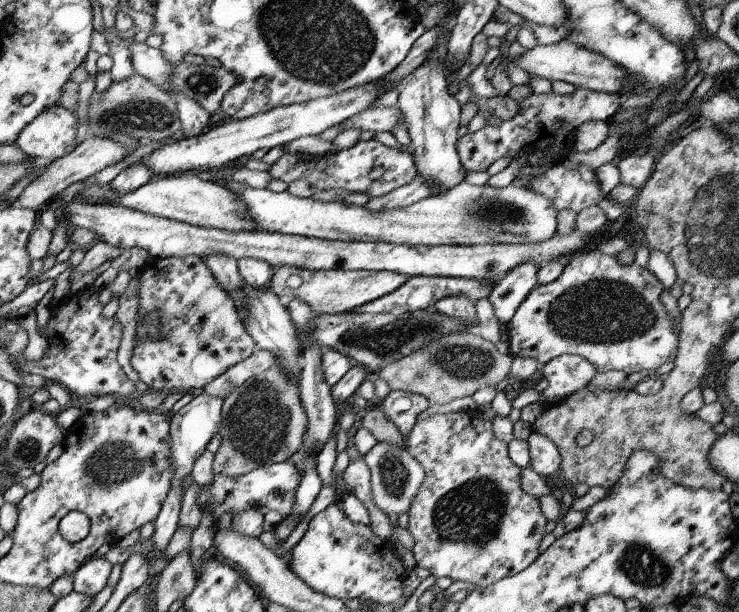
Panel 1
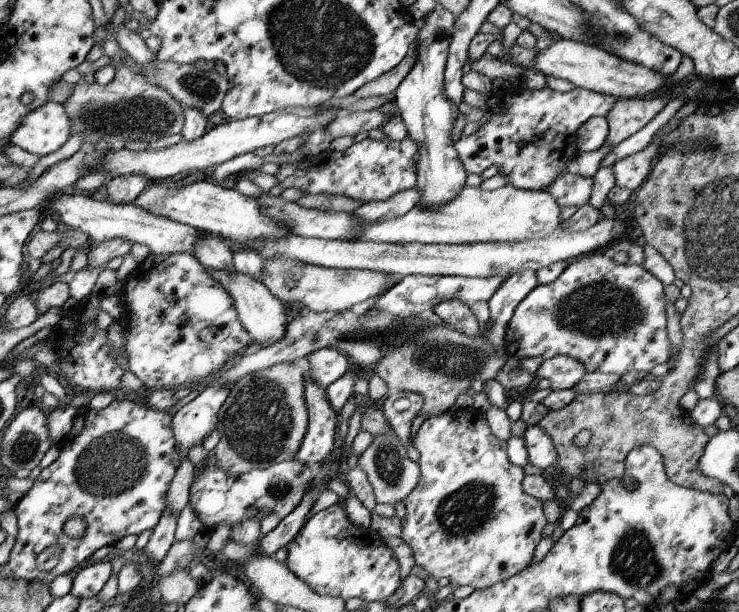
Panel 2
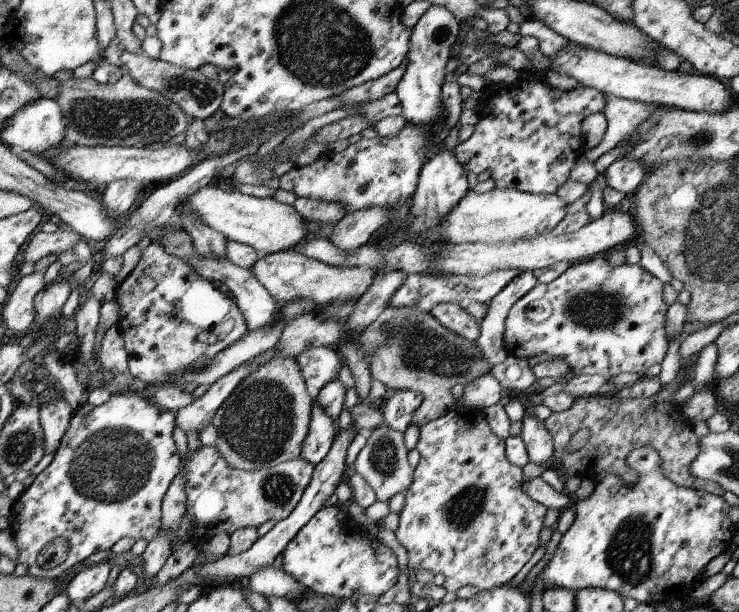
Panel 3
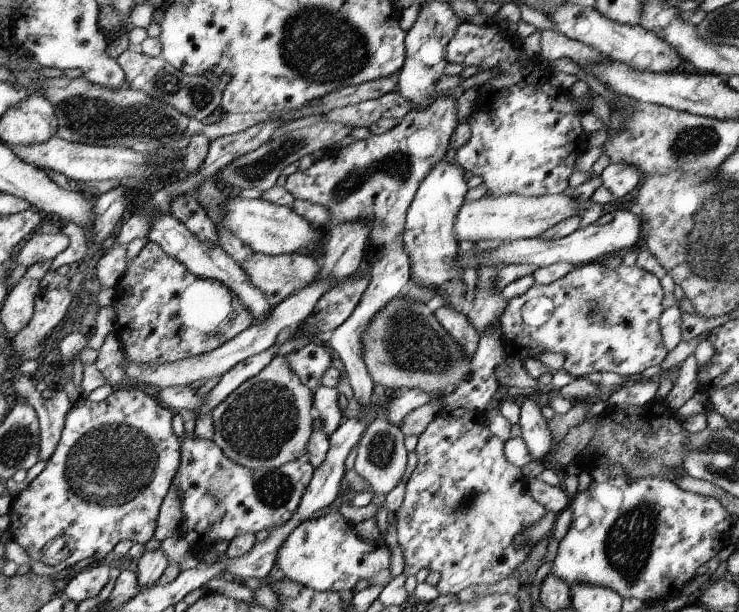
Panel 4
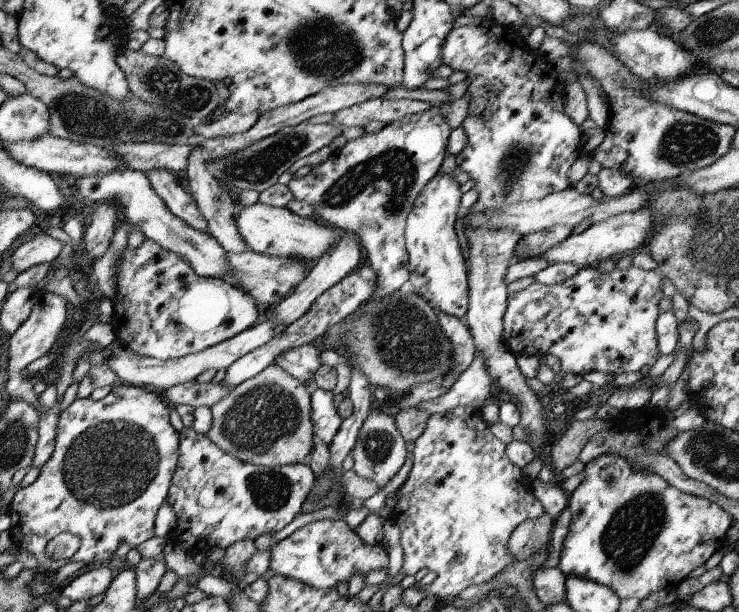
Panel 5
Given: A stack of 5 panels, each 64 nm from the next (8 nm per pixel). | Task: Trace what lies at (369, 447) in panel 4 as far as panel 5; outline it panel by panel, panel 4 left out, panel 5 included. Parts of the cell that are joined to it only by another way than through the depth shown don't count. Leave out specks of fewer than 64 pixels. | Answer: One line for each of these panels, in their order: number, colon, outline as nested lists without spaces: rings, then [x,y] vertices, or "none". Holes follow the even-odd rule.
5: [[[371,412],[367,416],[367,420],[363,422],[363,426],[359,428],[357,442],[351,450],[351,454],[353,454],[353,472],[361,478],[371,480],[377,486],[377,490],[383,490],[399,474],[403,464],[407,462],[405,442],[401,438],[401,434],[397,432],[395,416],[385,416],[381,412]]]

